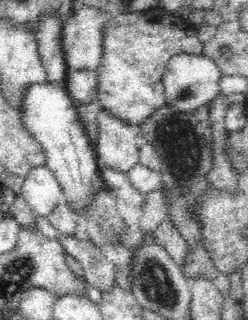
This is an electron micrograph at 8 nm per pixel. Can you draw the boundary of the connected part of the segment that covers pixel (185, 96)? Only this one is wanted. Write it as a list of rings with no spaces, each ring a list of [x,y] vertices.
[[[179,54],[173,56],[167,64],[165,76],[163,76],[163,90],[165,90],[165,106],[169,106],[175,114],[185,116],[205,104],[211,104],[215,96],[221,94],[219,80],[221,80],[219,68],[213,64],[207,56],[195,56],[195,54]]]

